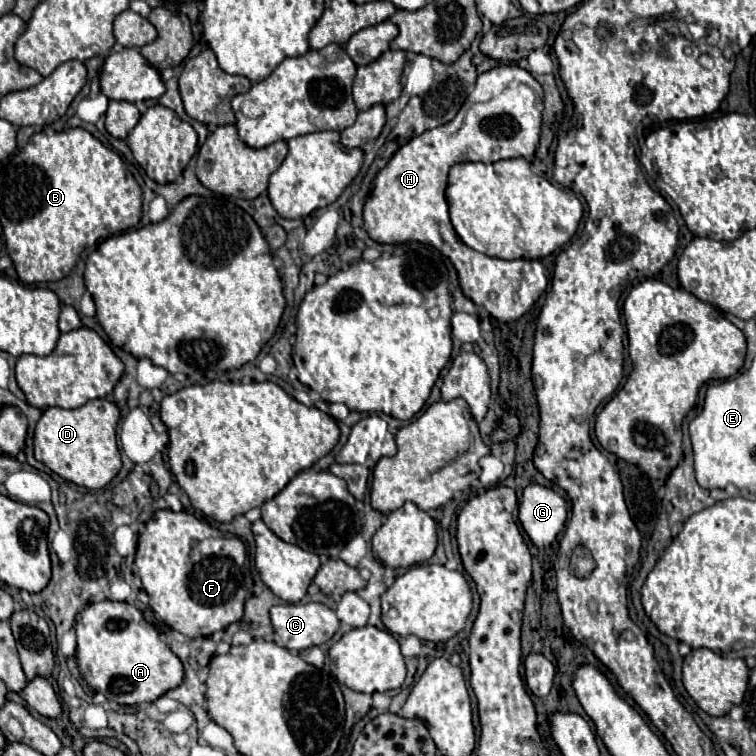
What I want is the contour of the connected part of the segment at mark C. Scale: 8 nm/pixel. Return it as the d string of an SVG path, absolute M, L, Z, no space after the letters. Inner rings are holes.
M317 602L307 604L281 604L271 608L271 624L274 630L274 641L287 650L305 650L311 646L321 646L331 640L339 628L339 618L331 608Z

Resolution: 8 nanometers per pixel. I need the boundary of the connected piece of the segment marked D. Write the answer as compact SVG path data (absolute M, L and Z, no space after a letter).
M105 398L89 400L75 410L47 408L35 428L35 458L77 486L85 486L87 490L105 488L121 470L115 438L119 418L119 408Z

